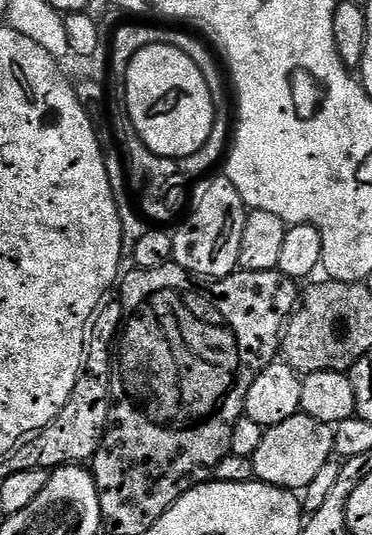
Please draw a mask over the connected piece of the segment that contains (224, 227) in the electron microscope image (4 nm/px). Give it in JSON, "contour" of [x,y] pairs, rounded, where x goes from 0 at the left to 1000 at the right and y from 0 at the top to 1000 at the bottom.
{"contour":[[[562,325],[527,338],[511,361],[511,387],[492,406],[497,411],[487,409],[462,434],[462,486],[530,520],[591,523],[637,507],[651,467],[651,422],[661,422],[667,396],[610,327],[581,327]]]}

